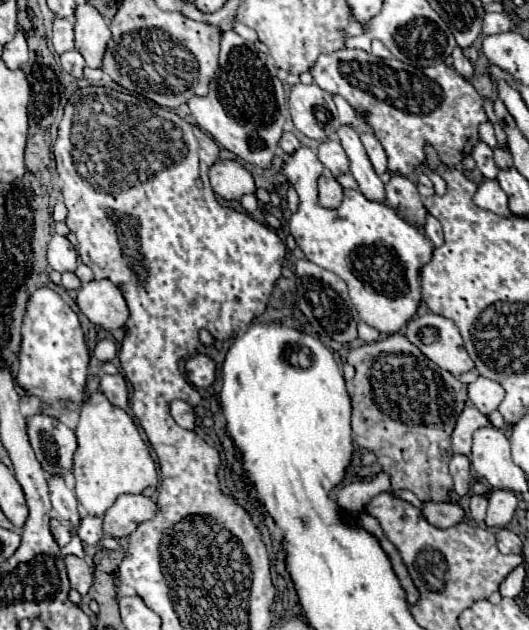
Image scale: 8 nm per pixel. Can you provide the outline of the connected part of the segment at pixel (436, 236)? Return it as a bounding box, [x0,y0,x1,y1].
[425,215,443,247]

